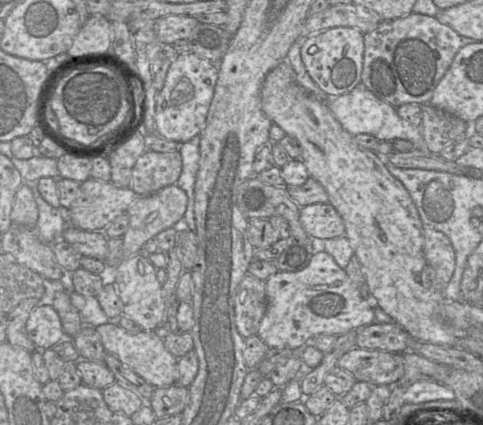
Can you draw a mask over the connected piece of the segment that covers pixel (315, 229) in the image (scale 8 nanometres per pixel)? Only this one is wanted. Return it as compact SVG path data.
M329 203L300 207L299 222L312 239L332 239L345 235L344 222Z

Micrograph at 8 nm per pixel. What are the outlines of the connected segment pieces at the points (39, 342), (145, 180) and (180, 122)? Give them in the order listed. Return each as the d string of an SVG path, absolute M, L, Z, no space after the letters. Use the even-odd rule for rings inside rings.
M52 305L36 306L26 323L26 334L37 350L51 349L65 338L61 319Z
M178 149L165 153L146 150L132 168L130 188L138 196L156 193L175 184L181 170L182 159Z
M193 52L178 55L167 71L163 88L156 94L156 133L178 144L199 135L205 125L217 78L217 64Z

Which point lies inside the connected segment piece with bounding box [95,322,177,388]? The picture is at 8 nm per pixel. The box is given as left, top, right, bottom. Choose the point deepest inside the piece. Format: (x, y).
(144, 353)

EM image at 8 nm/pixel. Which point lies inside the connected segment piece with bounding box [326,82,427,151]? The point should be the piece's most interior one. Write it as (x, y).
(359, 112)

